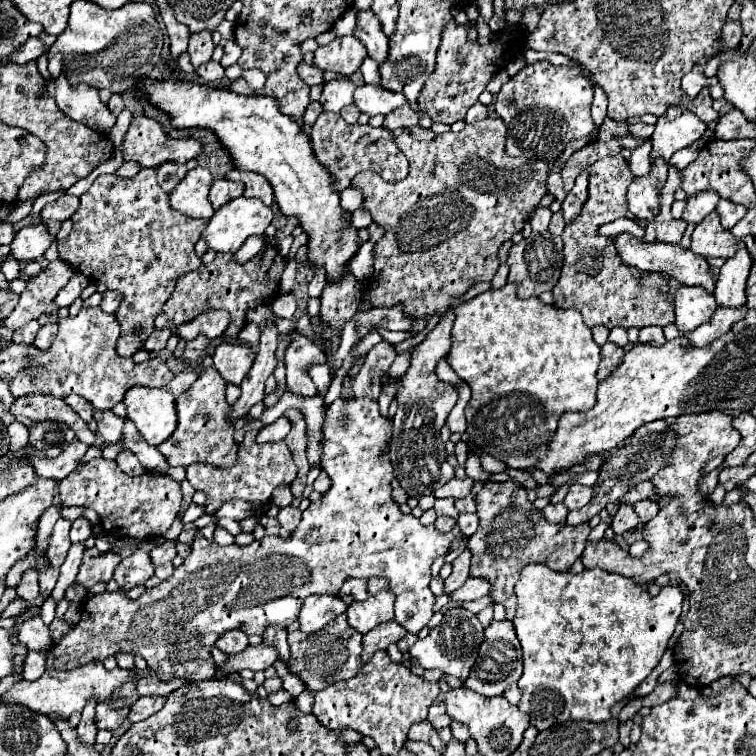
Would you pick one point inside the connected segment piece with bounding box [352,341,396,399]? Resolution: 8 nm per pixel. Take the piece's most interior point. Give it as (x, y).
(368, 383)

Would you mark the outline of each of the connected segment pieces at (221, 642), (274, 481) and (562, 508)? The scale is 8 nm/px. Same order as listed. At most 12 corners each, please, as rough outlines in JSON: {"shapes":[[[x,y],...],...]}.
{"shapes":[[[238,629],[218,639],[216,647],[226,655],[248,647],[248,637]],[[248,429],[232,469],[192,465],[206,513],[244,499],[270,503],[296,477],[284,441],[258,445]],[[548,503],[544,513],[550,523],[564,523],[568,507],[564,503]]]}

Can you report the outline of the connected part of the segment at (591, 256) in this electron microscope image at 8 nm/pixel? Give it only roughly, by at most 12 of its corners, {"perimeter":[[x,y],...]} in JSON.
{"perimeter":[[622,155],[596,161],[562,233],[554,305],[588,327],[666,327],[668,279],[624,265],[600,225],[624,217]]}

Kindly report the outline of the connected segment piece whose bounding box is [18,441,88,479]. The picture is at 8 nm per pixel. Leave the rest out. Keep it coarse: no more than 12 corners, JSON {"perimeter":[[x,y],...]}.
{"perimeter":[[72,441],[56,459],[20,455],[40,477],[64,479],[88,451]]}

